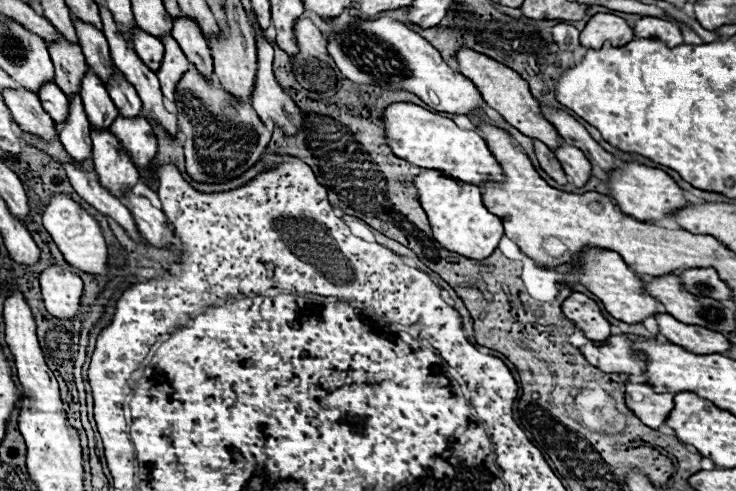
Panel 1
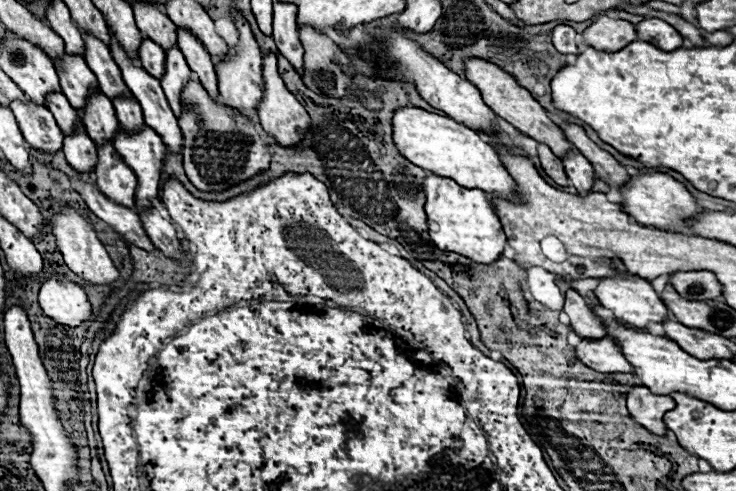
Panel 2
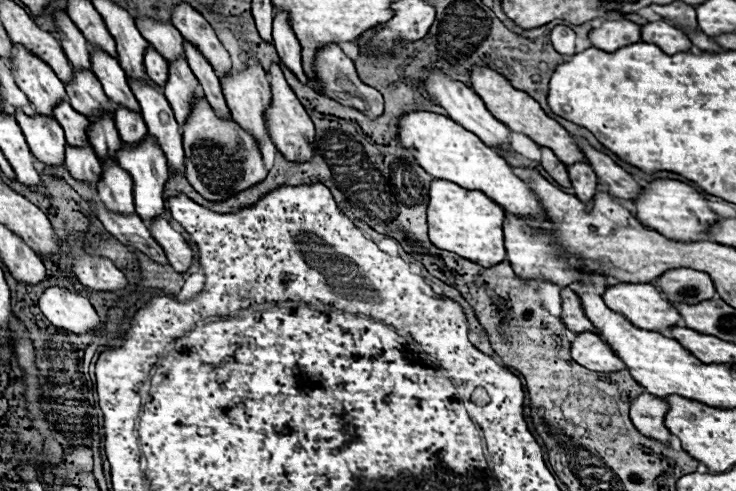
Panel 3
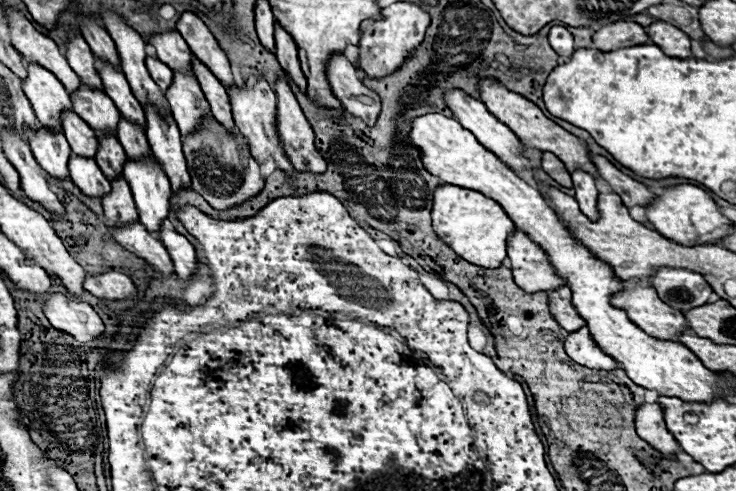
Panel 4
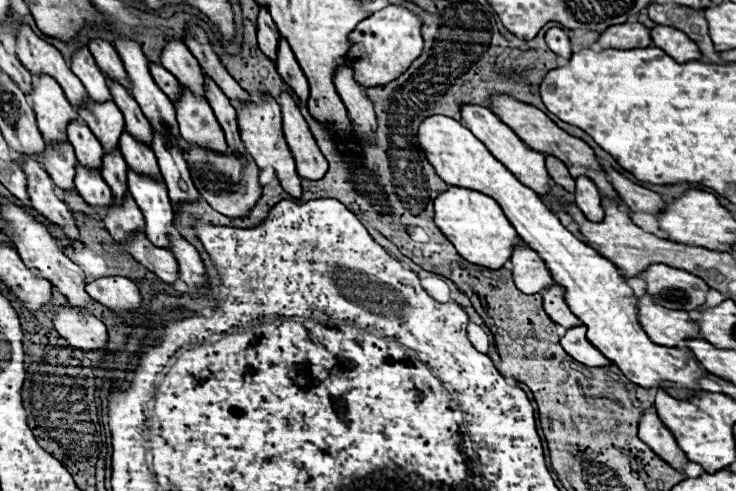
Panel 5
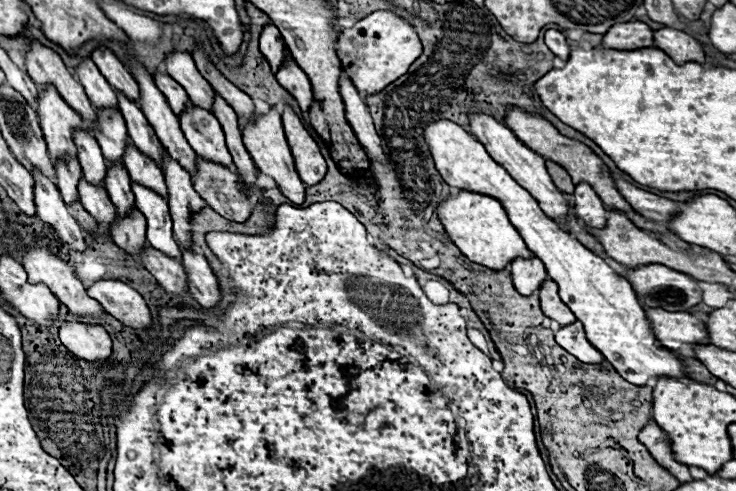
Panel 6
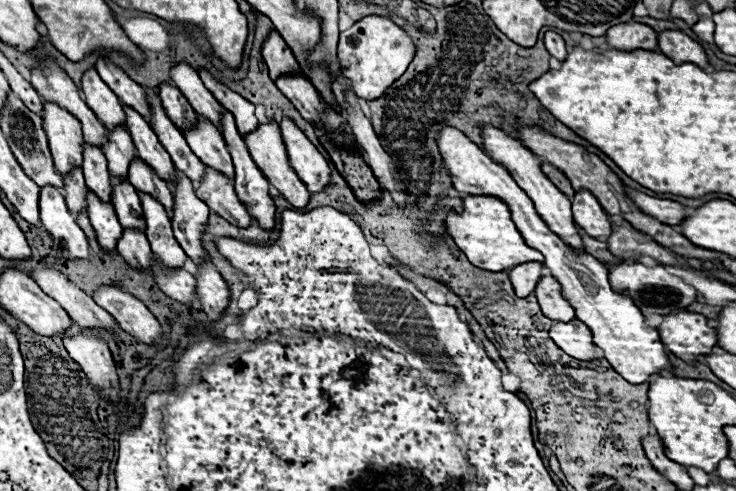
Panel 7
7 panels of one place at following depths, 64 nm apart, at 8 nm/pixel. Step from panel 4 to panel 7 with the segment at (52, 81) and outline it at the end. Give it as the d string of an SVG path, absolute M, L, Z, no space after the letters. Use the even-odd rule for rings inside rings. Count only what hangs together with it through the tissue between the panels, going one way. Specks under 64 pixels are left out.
M44 102L42 120L56 170L60 174L66 174L74 166L80 166L82 160L80 120L76 120L68 110L60 108L56 102Z

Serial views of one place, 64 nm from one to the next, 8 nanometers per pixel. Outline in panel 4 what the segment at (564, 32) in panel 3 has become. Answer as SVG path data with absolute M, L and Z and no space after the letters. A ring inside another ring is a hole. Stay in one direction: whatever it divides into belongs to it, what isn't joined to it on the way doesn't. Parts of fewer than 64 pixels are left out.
M554 26L548 34L550 46L560 54L560 56L572 56L574 52L574 36L564 28L564 26Z

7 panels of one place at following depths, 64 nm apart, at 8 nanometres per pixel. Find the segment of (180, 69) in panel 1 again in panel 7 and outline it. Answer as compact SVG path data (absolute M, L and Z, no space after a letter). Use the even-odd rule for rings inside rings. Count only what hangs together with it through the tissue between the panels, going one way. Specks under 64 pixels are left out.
M198 116L194 128L186 130L186 140L192 148L192 152L210 168L216 168L218 172L226 174L226 176L234 176L234 166L232 166L232 158L226 150L224 138L220 134L220 130L210 122L204 120L202 116Z

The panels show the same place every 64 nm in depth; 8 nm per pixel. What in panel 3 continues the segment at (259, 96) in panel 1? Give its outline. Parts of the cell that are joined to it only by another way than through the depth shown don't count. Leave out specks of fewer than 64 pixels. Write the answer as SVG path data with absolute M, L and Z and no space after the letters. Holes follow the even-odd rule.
M276 62L270 64L268 68L268 80L270 80L270 88L272 88L272 102L266 110L266 128L270 138L274 140L276 148L288 158L288 160L296 160L296 162L304 162L312 158L312 140L314 140L314 124L308 116L308 112L304 110L304 106L298 102L296 94L290 90L290 86L286 84L282 70Z

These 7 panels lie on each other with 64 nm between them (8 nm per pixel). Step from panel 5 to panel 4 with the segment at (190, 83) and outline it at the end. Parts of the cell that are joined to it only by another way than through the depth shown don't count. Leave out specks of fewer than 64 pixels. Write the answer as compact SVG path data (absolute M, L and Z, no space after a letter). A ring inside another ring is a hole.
M158 32L150 36L150 44L156 48L158 58L168 64L172 70L188 70L192 72L192 52L184 38L176 32Z

